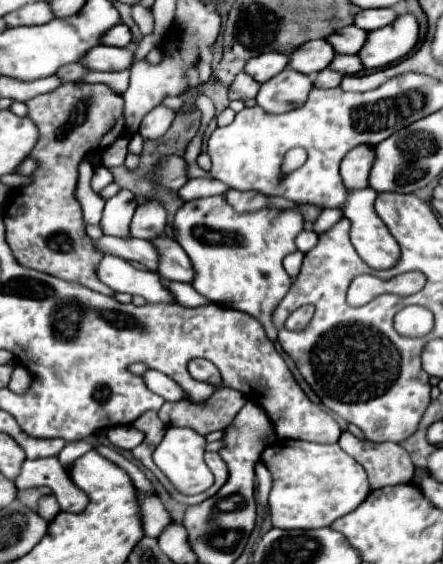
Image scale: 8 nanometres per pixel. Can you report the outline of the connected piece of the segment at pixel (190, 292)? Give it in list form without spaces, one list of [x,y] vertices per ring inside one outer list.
[[[165,282],[165,286],[173,292],[175,300],[177,300],[181,306],[199,308],[199,306],[209,306],[209,304],[213,304],[213,302],[207,300],[205,296],[199,296],[199,292],[195,292],[195,288],[193,288],[191,284],[171,284],[171,282]]]

